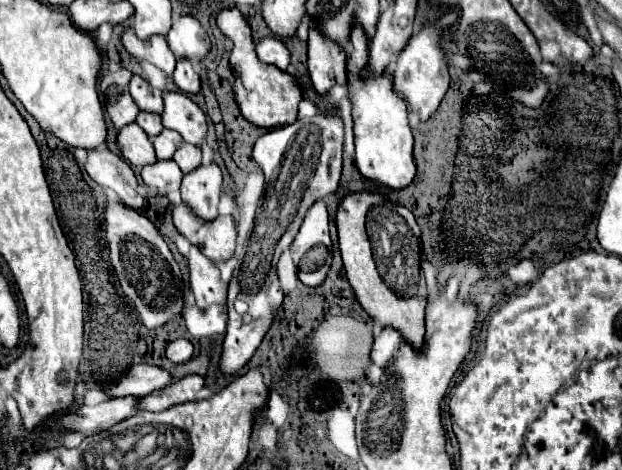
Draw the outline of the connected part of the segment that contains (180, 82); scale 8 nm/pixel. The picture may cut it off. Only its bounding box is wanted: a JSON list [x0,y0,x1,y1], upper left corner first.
[174,59,202,93]

